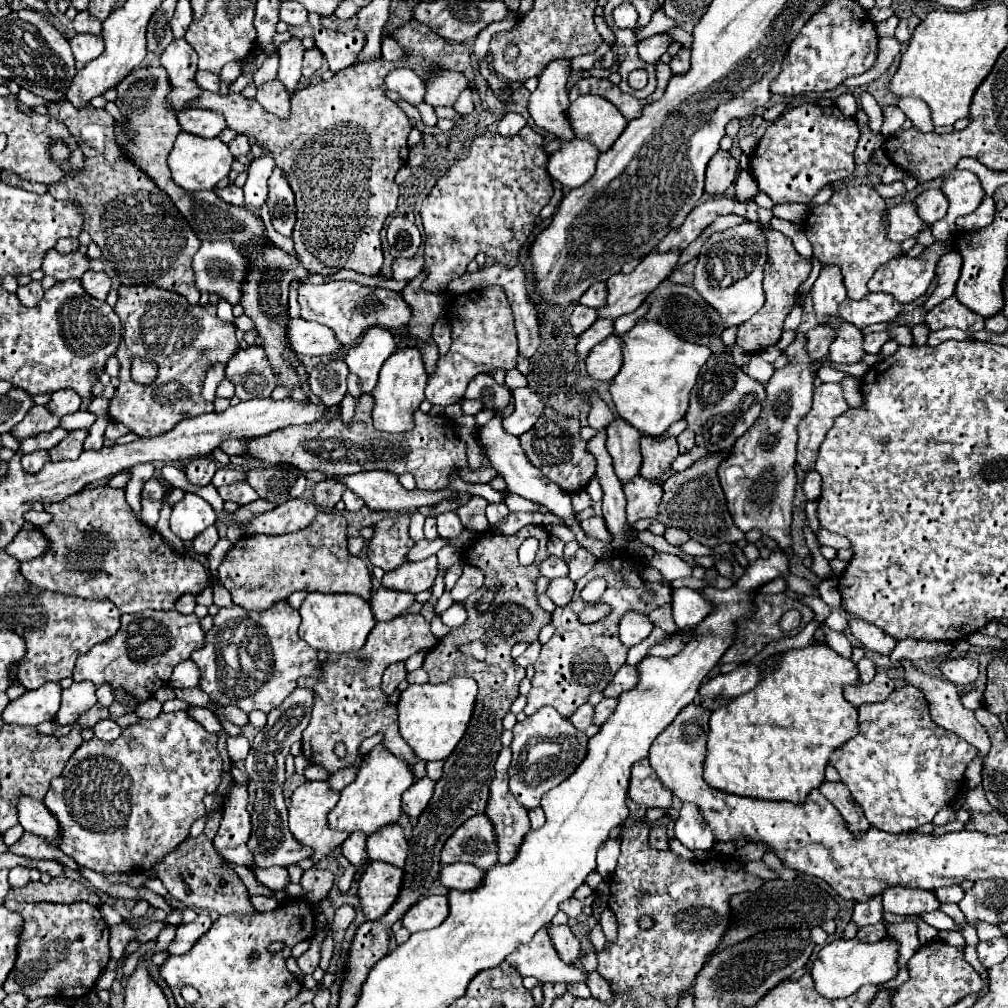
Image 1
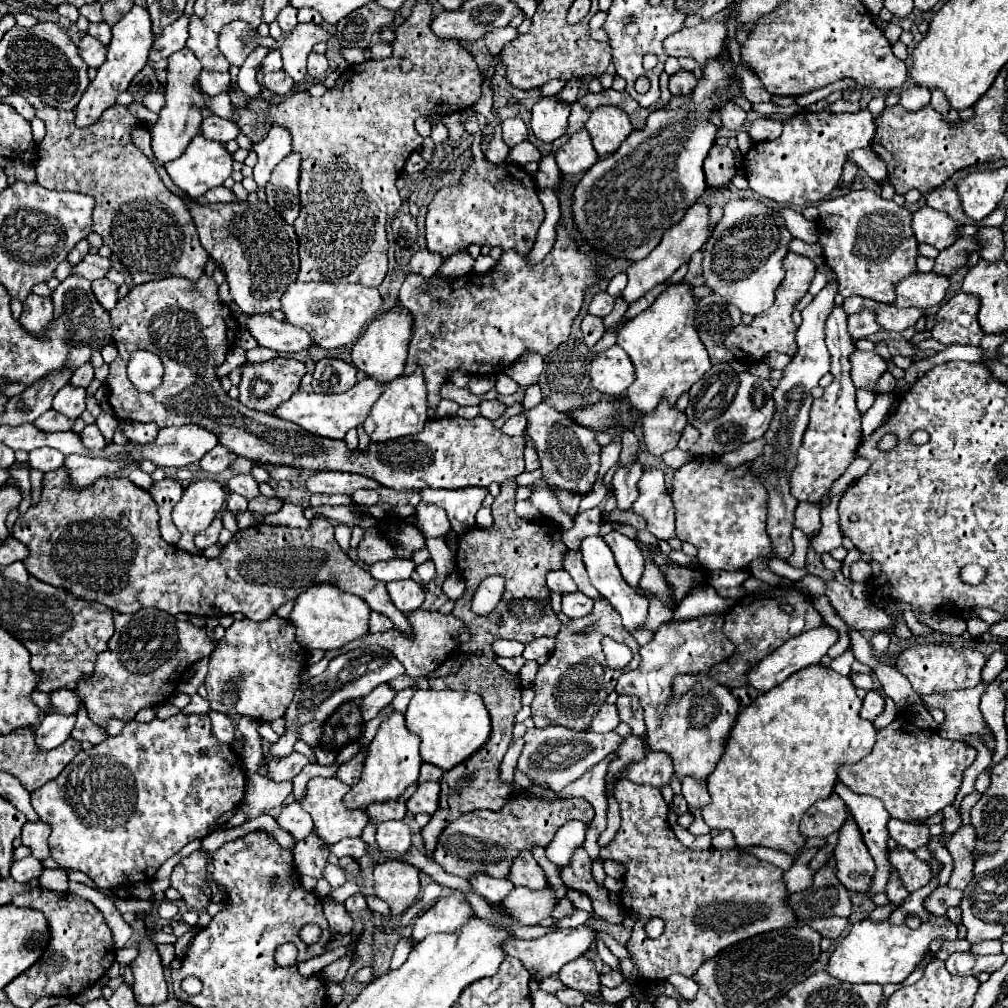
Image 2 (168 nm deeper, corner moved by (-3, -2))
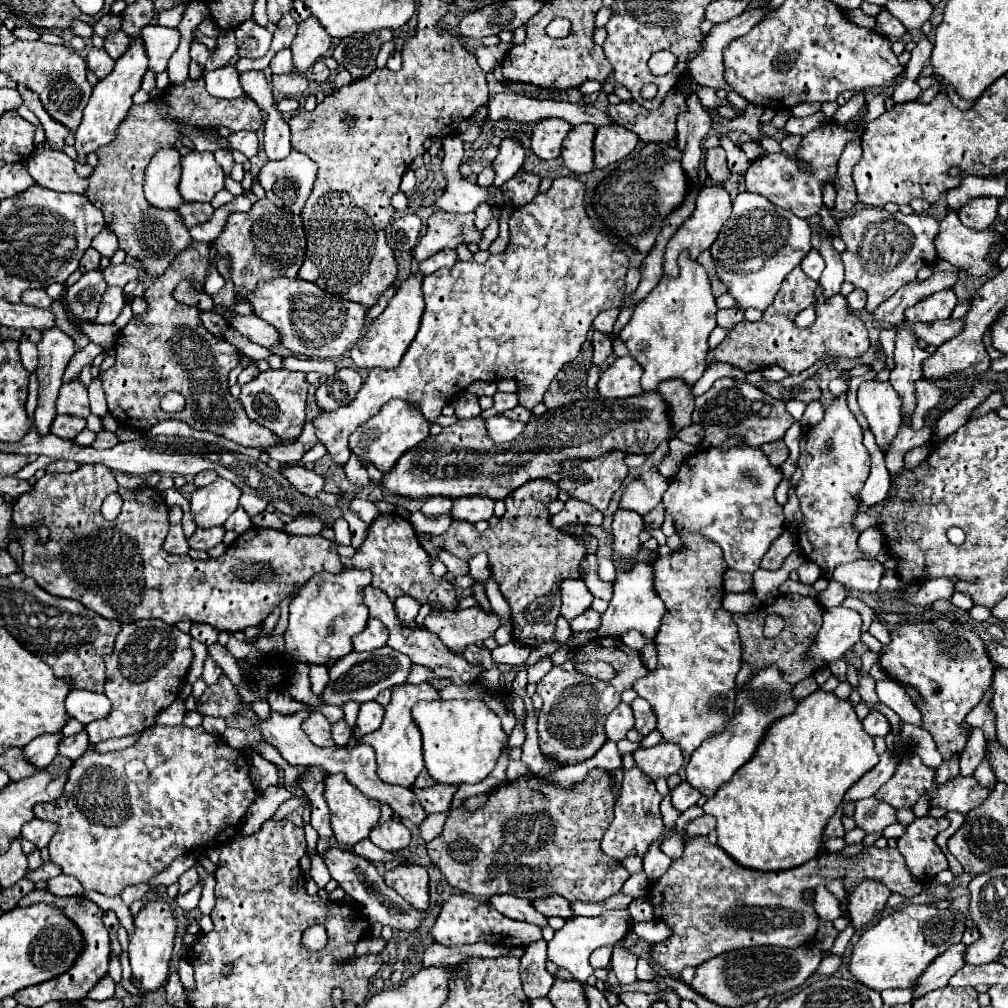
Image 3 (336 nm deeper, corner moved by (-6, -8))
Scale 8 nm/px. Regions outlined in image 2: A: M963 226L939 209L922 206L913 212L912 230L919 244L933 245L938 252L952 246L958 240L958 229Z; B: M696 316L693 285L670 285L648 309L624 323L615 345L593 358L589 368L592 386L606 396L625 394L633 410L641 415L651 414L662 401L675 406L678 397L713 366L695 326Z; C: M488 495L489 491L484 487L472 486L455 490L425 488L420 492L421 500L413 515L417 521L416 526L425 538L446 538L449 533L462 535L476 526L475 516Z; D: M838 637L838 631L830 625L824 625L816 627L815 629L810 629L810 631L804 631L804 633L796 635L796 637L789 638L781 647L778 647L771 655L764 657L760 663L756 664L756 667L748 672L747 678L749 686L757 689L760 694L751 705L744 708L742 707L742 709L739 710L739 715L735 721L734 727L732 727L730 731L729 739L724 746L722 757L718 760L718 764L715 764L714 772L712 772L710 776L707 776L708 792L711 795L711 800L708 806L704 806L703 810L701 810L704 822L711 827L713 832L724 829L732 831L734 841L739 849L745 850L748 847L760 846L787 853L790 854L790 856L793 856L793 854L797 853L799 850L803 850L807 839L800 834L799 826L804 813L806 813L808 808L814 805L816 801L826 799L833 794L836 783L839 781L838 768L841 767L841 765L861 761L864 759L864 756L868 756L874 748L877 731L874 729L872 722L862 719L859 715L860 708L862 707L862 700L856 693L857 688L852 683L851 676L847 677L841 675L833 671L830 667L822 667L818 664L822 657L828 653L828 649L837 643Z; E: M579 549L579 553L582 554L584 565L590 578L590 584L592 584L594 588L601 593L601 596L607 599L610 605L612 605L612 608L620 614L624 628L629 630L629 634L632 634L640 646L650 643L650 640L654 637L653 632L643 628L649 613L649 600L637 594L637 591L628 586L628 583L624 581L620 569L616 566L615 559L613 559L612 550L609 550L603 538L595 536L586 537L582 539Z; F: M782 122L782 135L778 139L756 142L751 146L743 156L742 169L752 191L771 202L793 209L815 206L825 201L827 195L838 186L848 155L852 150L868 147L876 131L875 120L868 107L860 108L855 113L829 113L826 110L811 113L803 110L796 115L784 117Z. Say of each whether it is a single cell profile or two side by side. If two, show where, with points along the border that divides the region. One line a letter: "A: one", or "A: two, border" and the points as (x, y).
A: one
B: two, border (615, 345), (617, 344), (625, 352), (634, 367), (635, 378), (624, 391), (625, 393)
C: two, border (420, 500), (438, 505), (447, 516), (452, 532)
D: two, border (817, 664), (811, 664), (793, 672), (782, 682), (760, 693)
E: one
F: one

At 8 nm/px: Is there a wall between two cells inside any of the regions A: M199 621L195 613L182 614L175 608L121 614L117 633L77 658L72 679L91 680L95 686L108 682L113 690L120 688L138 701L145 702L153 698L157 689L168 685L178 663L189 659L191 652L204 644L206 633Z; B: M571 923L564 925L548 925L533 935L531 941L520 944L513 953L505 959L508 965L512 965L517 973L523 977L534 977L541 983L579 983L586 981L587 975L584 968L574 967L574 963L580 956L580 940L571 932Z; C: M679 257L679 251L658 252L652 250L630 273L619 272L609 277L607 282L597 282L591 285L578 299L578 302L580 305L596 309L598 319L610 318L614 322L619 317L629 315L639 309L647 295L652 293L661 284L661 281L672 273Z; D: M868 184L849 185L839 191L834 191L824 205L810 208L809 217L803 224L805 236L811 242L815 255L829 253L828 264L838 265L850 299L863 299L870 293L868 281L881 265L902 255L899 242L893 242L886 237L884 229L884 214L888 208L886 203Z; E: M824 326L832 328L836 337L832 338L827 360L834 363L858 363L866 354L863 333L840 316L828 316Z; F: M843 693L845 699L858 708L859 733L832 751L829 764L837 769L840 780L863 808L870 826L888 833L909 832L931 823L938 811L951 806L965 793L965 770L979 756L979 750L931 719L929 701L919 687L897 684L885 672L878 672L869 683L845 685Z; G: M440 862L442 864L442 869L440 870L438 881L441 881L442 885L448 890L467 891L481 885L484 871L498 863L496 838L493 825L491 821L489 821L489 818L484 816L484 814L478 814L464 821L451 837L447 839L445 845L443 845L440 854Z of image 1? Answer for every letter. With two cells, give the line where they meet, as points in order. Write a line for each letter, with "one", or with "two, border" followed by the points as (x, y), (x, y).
A: one
B: two, border (545, 928), (548, 939), (556, 953), (563, 960), (571, 964)
C: two, border (606, 282), (607, 295), (605, 303), (596, 309)
D: one
E: one
F: two, border (898, 684), (883, 700), (864, 702), (858, 708)
G: two, border (442, 865), (459, 861), (474, 864), (483, 871)

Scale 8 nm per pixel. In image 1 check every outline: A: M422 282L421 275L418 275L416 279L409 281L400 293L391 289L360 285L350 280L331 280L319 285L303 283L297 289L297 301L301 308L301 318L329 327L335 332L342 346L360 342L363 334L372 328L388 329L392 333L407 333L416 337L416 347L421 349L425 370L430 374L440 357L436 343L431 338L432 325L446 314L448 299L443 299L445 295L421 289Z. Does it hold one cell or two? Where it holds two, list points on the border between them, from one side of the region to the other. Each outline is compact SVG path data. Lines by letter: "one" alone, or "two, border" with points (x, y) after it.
A: two, border (400, 292), (402, 298), (410, 306), (412, 314), (408, 322), (407, 332)

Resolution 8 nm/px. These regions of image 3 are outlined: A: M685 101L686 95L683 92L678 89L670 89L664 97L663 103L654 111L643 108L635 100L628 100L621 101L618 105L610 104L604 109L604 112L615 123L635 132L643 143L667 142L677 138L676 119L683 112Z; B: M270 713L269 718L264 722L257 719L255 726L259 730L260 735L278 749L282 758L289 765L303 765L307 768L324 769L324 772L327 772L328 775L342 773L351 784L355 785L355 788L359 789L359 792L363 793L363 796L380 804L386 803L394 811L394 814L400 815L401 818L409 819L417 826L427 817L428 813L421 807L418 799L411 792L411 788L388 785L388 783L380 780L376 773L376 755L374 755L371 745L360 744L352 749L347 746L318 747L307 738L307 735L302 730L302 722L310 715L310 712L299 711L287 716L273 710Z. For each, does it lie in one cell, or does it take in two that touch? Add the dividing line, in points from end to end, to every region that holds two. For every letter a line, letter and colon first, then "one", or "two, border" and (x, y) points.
A: one
B: one

